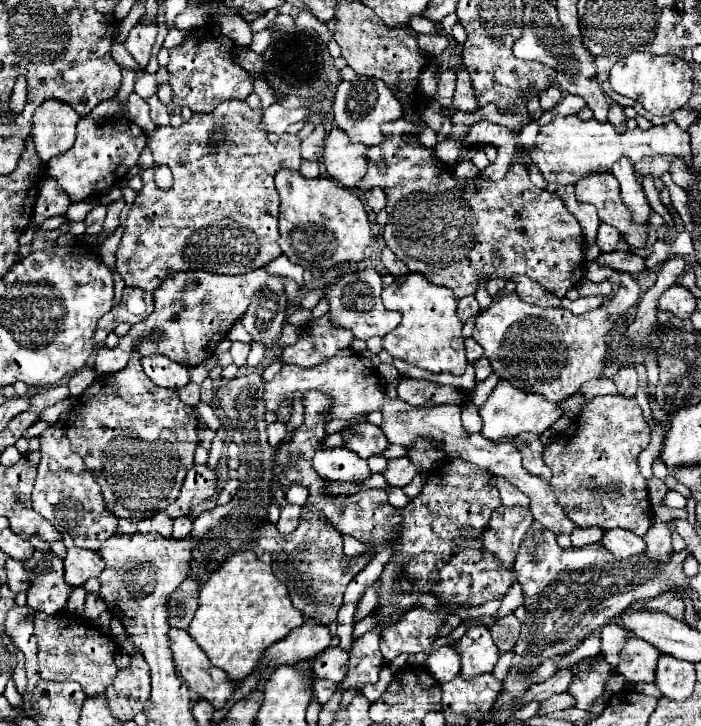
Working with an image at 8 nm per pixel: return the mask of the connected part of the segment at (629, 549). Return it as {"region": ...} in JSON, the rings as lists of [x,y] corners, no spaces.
{"region":[[[607,529],[607,531],[603,531],[601,545],[607,551],[611,551],[613,555],[617,555],[617,559],[627,559],[631,555],[645,553],[643,537],[637,537],[631,531],[625,531],[625,529]]]}

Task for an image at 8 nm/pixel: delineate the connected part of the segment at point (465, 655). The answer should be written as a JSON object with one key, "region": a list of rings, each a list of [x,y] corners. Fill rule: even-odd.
{"region":[[[483,625],[471,627],[455,643],[455,651],[461,655],[461,675],[465,679],[481,673],[493,673],[499,659],[499,649],[493,645],[489,629]]]}

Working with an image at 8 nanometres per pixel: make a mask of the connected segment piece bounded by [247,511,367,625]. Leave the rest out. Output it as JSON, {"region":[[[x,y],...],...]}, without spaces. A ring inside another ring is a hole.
{"region":[[[303,511],[299,517],[299,527],[289,535],[281,535],[273,523],[261,525],[259,529],[255,529],[253,541],[247,548],[253,549],[259,557],[264,551],[271,553],[273,573],[277,579],[287,583],[293,607],[297,607],[305,617],[317,619],[323,625],[329,625],[337,619],[337,611],[343,605],[345,587],[359,571],[367,567],[367,561],[359,557],[353,559],[353,567],[349,567],[349,571],[341,567],[343,537],[317,511]]]}

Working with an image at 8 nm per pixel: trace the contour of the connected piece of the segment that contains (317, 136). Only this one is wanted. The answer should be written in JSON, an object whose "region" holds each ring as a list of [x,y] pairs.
{"region":[[[317,125],[313,129],[313,133],[307,139],[303,139],[303,143],[301,143],[301,155],[303,155],[303,159],[321,159],[323,139],[325,139],[325,131],[323,131],[321,125]]]}

